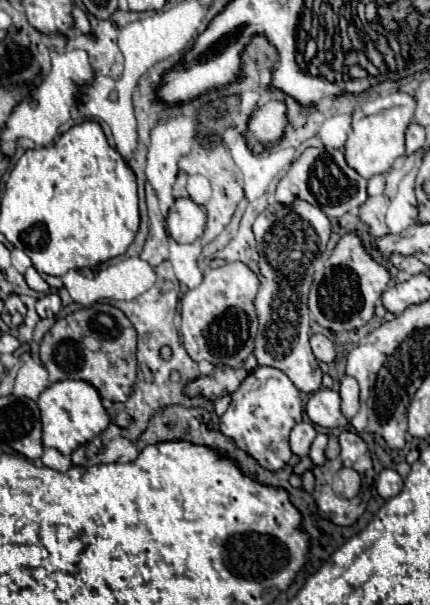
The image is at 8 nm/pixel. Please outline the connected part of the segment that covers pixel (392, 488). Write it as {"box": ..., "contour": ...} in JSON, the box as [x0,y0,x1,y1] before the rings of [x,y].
{"box":[377,469,403,499],"contour":[[[383,469],[379,473],[379,481],[377,481],[377,491],[383,499],[391,499],[393,495],[397,495],[403,487],[403,479],[397,471],[393,469]]]}

